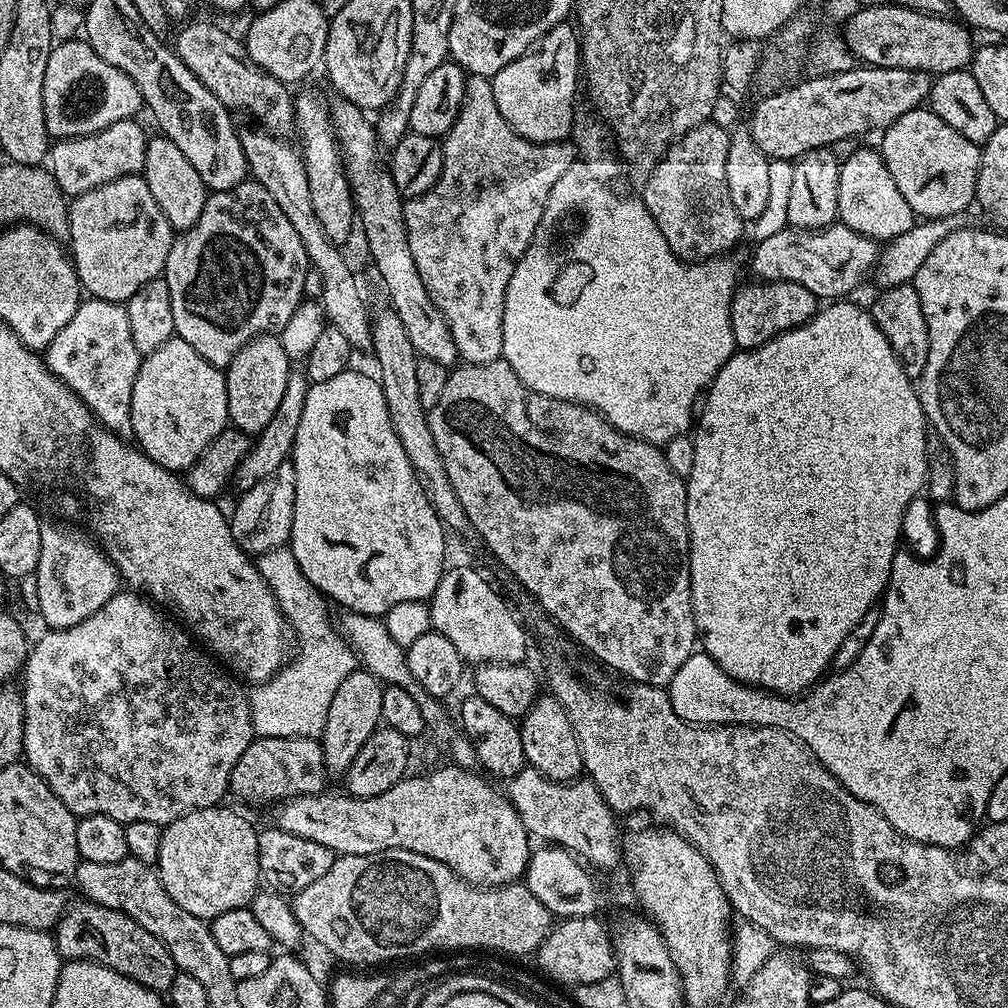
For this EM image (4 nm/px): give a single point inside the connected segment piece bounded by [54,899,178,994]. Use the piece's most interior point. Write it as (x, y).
(87, 931)

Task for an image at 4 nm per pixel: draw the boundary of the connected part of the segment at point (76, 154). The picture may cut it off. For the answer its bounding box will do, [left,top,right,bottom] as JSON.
[46,119,149,198]

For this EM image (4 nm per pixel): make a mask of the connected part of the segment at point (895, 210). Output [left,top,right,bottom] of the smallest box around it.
[838,147,918,242]

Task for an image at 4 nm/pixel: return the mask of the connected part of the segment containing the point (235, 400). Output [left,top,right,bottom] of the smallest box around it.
[224,335,290,438]

